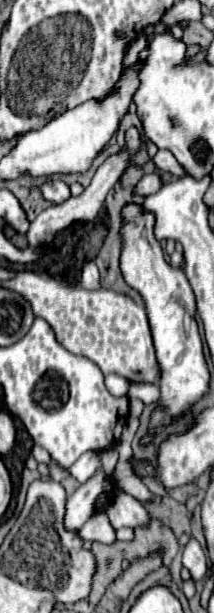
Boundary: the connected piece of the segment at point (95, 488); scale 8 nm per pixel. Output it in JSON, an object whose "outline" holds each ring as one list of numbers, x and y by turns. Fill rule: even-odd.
{"outline":[[98,470,72,496,68,496,68,500,66,500,66,516,64,516,66,528,78,530,94,514,94,510,96,510,96,498,102,492,116,496,120,490,114,486,112,480,104,478,102,470]]}

